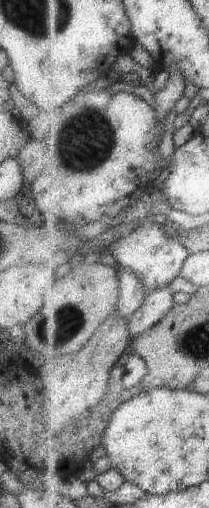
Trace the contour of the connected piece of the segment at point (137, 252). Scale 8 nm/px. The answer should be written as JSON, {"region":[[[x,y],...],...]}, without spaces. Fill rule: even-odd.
{"region":[[[152,216],[145,217],[134,231],[121,237],[120,241],[115,239],[111,242],[110,254],[117,263],[133,271],[142,280],[147,295],[167,287],[171,280],[180,276],[186,260],[191,255],[188,248],[161,230],[161,225],[155,223]]]}

